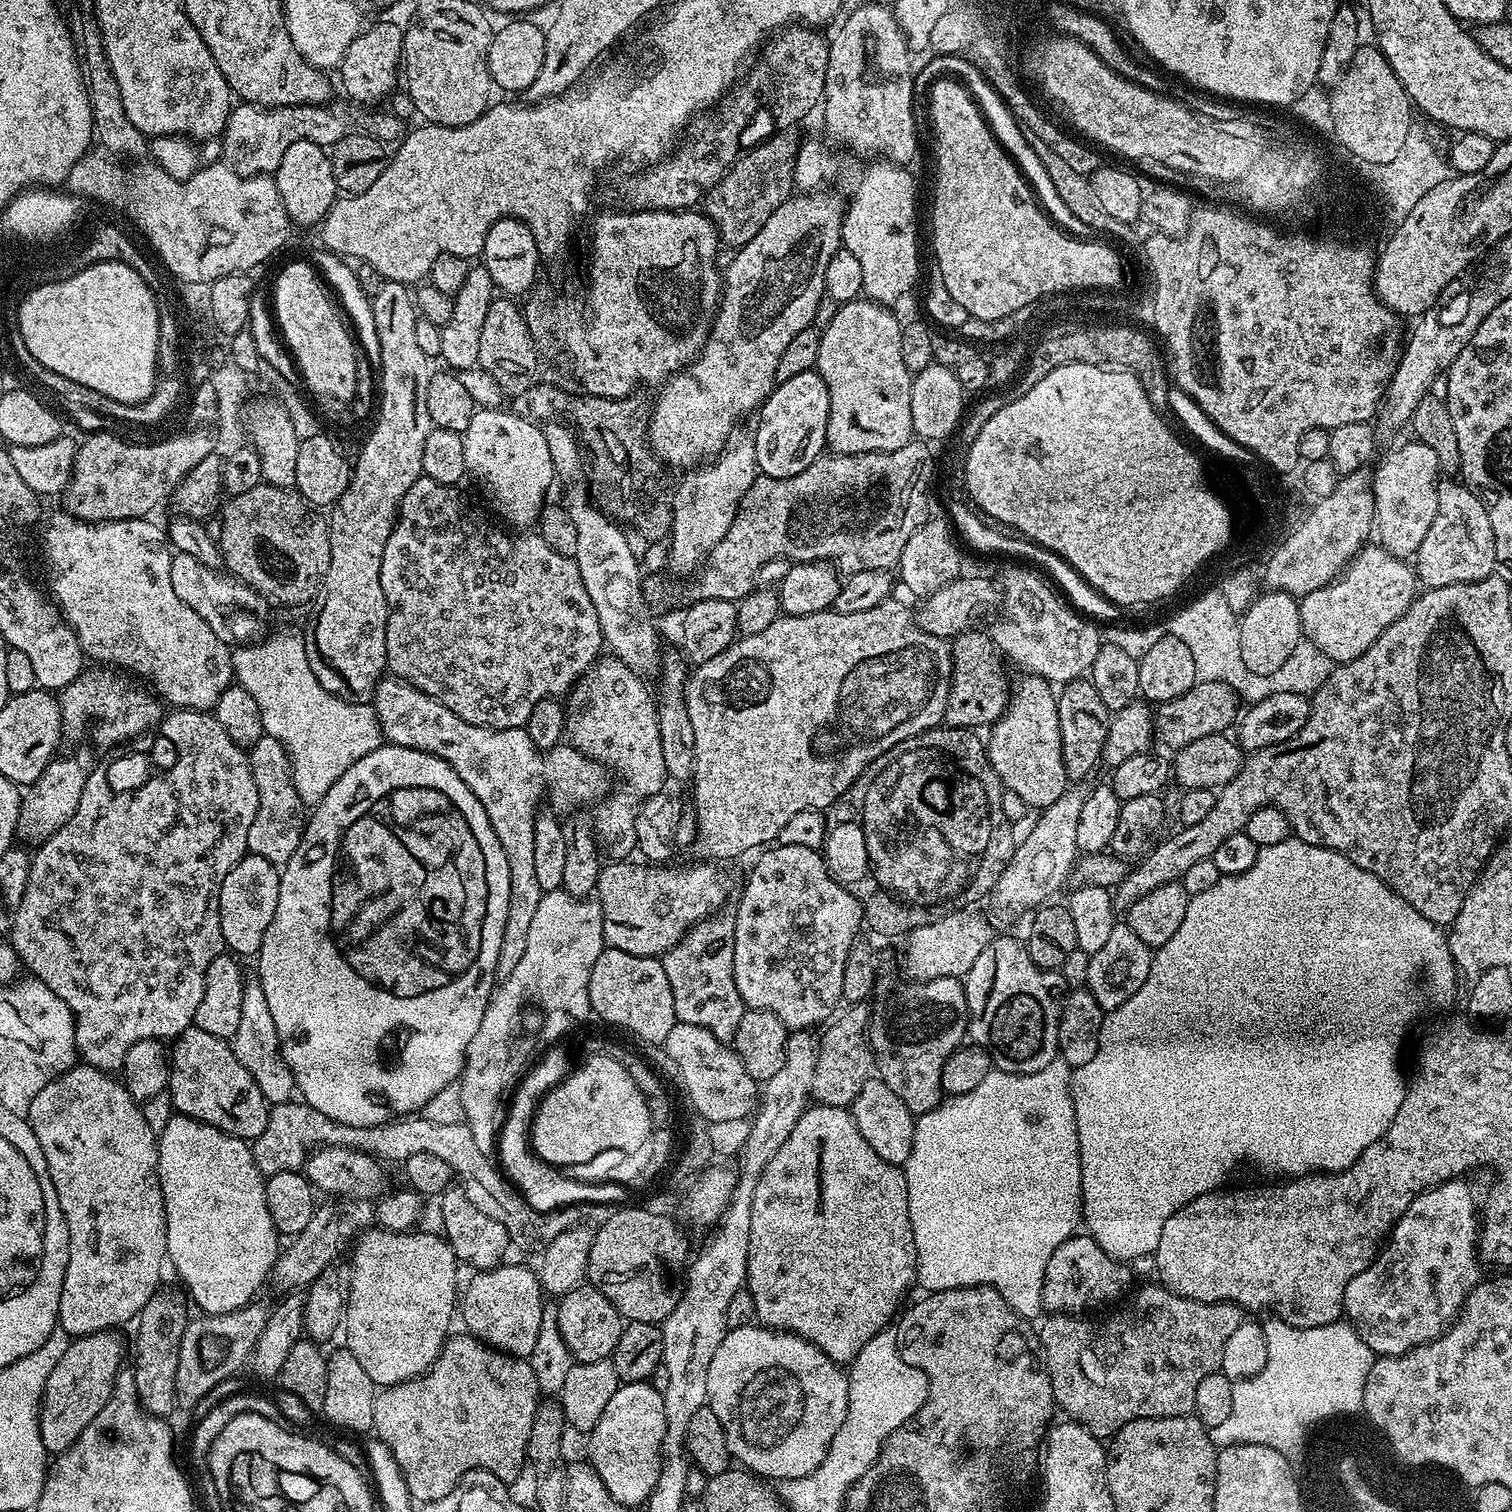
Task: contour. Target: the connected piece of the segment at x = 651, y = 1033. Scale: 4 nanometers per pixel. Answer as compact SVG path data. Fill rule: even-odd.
M608 946L600 953L594 970L590 970L588 993L592 1011L608 1024L617 1024L633 1032L648 1044L663 1045L666 1034L676 1025L674 994L670 994L670 982L666 982L663 963L654 956L635 956L626 950Z

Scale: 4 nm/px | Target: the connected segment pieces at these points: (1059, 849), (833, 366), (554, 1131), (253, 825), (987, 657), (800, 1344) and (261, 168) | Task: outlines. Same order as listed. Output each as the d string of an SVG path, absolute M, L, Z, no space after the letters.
M1069 787L1068 791L1062 794L1062 798L1058 798L1058 802L1054 802L1049 808L1043 809L1037 815L1040 817L1037 818L1036 825L1025 834L1024 841L1021 844L1019 841L1015 845L1012 857L1008 859L1008 864L1002 870L996 887L990 893L991 899L996 899L998 907L1005 908L1008 912L1020 912L1023 908L1035 909L1051 897L1048 895L1051 894L1052 888L1058 887L1067 876L1070 876L1078 858L1076 847L1078 842L1078 818L1082 818L1082 806L1086 795L1085 789L1080 788L1083 787Z
M857 298L848 301L846 304L839 305L837 313L830 323L822 328L820 332L820 345L818 346L818 362L815 371L826 382L826 390L830 398L830 410L828 411L828 425L826 426L827 447L833 453L841 456L857 456L863 452L893 452L902 446L906 446L914 436L912 431L912 419L910 418L910 390L912 389L913 373L906 370L906 362L902 362L902 327L901 321L896 321L896 316L892 313L891 307L877 304L867 298Z
M606 1055L594 1056L539 1101L530 1124L530 1144L545 1165L582 1163L606 1150L633 1154L654 1129L654 1117L633 1078Z
M266 734L257 744L252 745L250 763L254 786L258 786L258 810L254 814L254 822L250 822L248 852L266 858L271 864L283 866L288 863L294 850L298 850L306 823L306 805L300 800L294 786L292 760L284 744Z
M969 630L966 632L962 632L958 636L956 636L955 639L953 639L950 644L950 651L952 653L952 662L950 665L950 671L952 671L952 676L950 675L950 679L948 680L948 708L944 712L943 723L945 725L954 728L967 728L973 730L980 730L980 727L982 727L983 724L985 724L985 726L990 726L994 724L997 720L1003 717L1004 709L1007 708L1008 701L1010 699L1010 684L1008 688L1007 682L1004 681L1004 668L1002 665L1000 665L1001 653L998 651L998 648L997 648L998 653L996 653L995 646L992 645L991 642L988 641L987 638L984 637L982 633L976 631L977 630Z
M749 1326L728 1330L724 1340L717 1348L717 1353L714 1354L713 1361L710 1362L707 1403L714 1410L714 1414L718 1414L718 1422L722 1422L722 1430L726 1434L726 1442L728 1443L731 1459L739 1462L747 1471L755 1474L757 1477L767 1478L766 1476L770 1476L776 1480L775 1482L796 1480L800 1476L810 1474L824 1461L830 1442L834 1438L837 1429L840 1428L841 1422L844 1421L844 1416L848 1413L849 1377L845 1373L843 1376L840 1372L843 1371L833 1364L827 1356L824 1356L819 1348L809 1344L808 1341L800 1336L792 1335L791 1332L782 1332L763 1326Z
M241 103L222 133L222 140L228 143L227 163L243 177L275 174L282 162L282 154L286 154L294 142L312 140L324 146L336 144L346 134L346 128L343 118L330 109L323 104L291 104L285 108L271 109Z

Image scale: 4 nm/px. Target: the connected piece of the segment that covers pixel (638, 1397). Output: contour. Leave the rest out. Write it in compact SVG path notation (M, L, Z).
M621 1383L620 1389L606 1402L606 1410L602 1410L602 1418L598 1418L598 1426L590 1434L592 1440L592 1457L590 1463L596 1473L606 1482L606 1490L619 1504L635 1506L636 1503L647 1501L656 1484L657 1472L662 1465L660 1447L664 1434L664 1398L652 1387L651 1383Z

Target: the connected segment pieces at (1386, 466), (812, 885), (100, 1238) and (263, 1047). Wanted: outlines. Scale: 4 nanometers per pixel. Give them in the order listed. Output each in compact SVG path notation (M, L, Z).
M1419 442L1411 443L1394 449L1381 462L1376 480L1374 476L1371 481L1372 496L1376 500L1375 535L1380 535L1379 543L1389 556L1401 558L1415 557L1438 510L1436 486L1441 475L1440 463L1434 458L1434 450L1430 450L1430 446Z
M780 844L769 847L767 850L761 851L760 854L760 861L753 866L752 873L749 874L748 881L744 884L744 893L740 896L740 905L737 906L736 913L734 913L736 922L734 930L734 982L738 986L738 994L748 1008L757 1008L763 1012L774 1014L774 1018L781 1020L789 1030L812 1030L815 1024L821 1023L820 1025L823 1025L837 1011L836 1003L841 1003L842 974L846 970L846 958L850 954L853 944L857 943L859 936L856 935L859 934L860 928L862 930L860 901L844 884L832 876L825 864L824 856L815 848Z
M74 1066L68 1072L57 1076L43 1088L30 1102L26 1119L32 1125L32 1132L38 1138L42 1154L46 1158L46 1166L50 1174L50 1182L54 1182L54 1190L58 1194L60 1209L64 1215L64 1224L68 1227L68 1261L62 1278L62 1294L58 1302L59 1327L64 1328L69 1337L79 1338L93 1336L96 1332L115 1329L115 1324L124 1324L128 1319L139 1317L146 1302L157 1295L156 1283L160 1280L160 1267L166 1264L166 1214L164 1213L164 1195L160 1189L160 1149L158 1136L148 1125L139 1103L132 1099L128 1089L119 1079L113 1078L107 1072L99 1072L96 1068Z
M245 979L242 1022L238 1022L238 1030L232 1035L230 1043L238 1062L242 1062L242 1066L246 1066L254 1082L258 1082L258 1090L262 1090L264 1099L269 1105L293 1099L296 1084L292 1081L287 1066L284 1065L284 1055L280 1053L280 1035L274 1026L274 1014L270 1014L270 1002L266 1002L264 987L259 979Z

